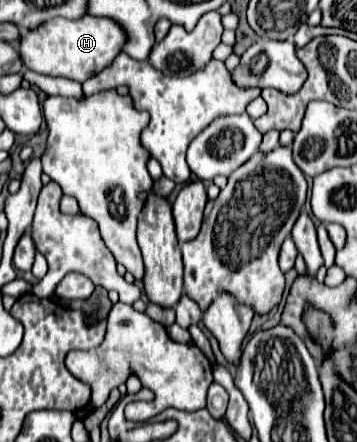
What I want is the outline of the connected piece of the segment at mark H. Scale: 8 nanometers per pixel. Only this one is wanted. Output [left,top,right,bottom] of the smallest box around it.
[20,16,128,82]

